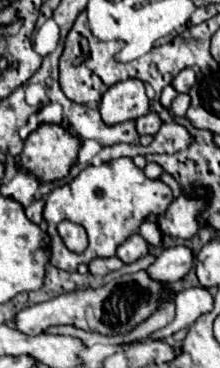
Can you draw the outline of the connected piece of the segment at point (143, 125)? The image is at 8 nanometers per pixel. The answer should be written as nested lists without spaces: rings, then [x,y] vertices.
[[[149,112],[149,114],[141,116],[141,118],[137,118],[137,120],[135,120],[135,126],[137,126],[139,136],[145,136],[145,134],[155,136],[155,132],[157,132],[159,126],[161,126],[161,122],[159,122],[157,112]]]

